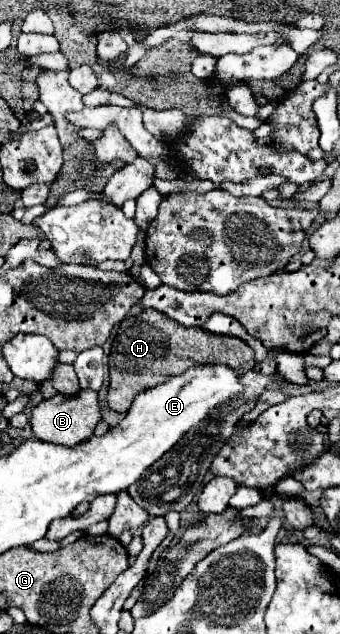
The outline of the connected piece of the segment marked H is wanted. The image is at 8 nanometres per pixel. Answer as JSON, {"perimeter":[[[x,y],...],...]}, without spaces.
{"perimeter":[[[146,308],[134,318],[120,322],[118,334],[112,342],[110,352],[110,390],[108,390],[108,406],[116,412],[126,412],[130,408],[132,398],[148,390],[168,376],[176,376],[190,366],[206,364],[206,362],[220,362],[232,366],[240,376],[254,368],[254,352],[252,348],[236,338],[236,336],[222,336],[212,334],[202,328],[184,328],[176,324],[176,320],[156,312],[154,308]]]}

